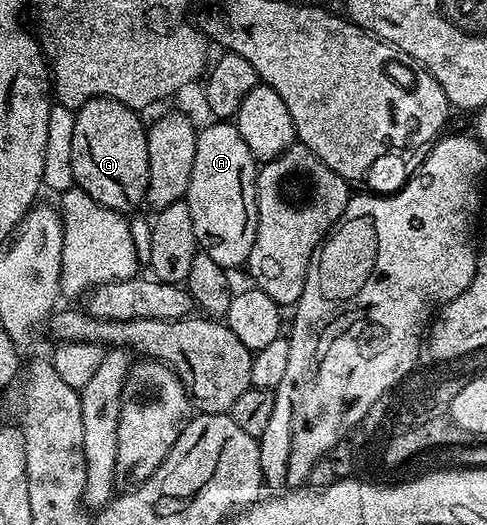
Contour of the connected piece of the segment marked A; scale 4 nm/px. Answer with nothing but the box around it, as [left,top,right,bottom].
[187,119,257,271]

